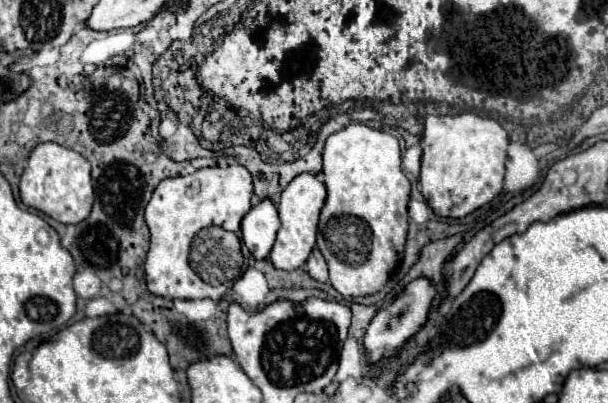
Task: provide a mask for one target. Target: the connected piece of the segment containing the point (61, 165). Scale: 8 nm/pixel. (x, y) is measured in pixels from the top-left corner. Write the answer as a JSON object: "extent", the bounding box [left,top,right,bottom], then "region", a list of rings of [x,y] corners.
{"extent":[19,143,93,223],"region":[[[57,143],[37,145],[29,159],[27,167],[19,181],[19,197],[27,207],[33,207],[55,221],[61,223],[81,223],[93,205],[93,185],[91,185],[91,165],[87,159],[67,147]]]}

